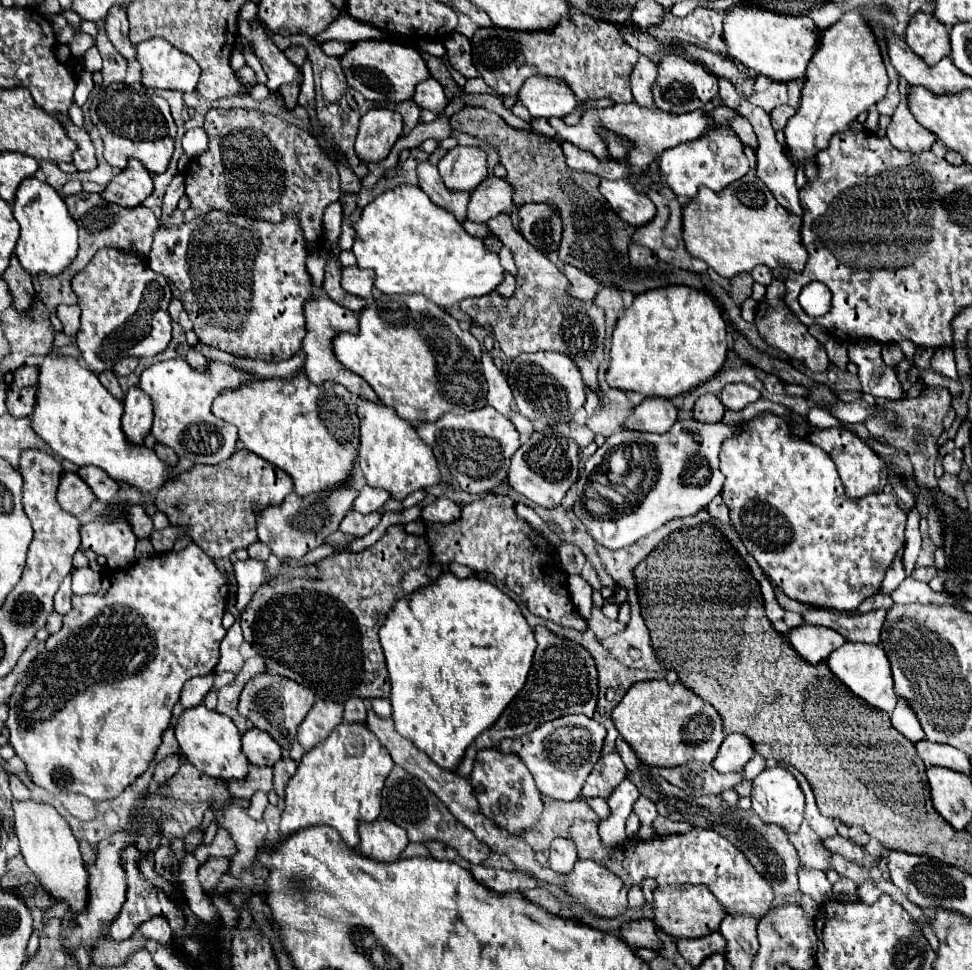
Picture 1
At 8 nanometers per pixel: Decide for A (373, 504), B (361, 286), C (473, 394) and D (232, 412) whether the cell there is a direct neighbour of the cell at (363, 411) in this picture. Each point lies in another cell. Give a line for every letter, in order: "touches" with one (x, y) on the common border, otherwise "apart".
A: touches (379, 488)
B: apart
C: touches (397, 414)
D: touches (359, 431)

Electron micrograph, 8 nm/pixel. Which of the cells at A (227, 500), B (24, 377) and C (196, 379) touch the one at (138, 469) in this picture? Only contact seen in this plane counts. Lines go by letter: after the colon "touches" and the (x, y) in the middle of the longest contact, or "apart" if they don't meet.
A: touches (173, 476)
B: touches (35, 392)
C: touches (188, 460)

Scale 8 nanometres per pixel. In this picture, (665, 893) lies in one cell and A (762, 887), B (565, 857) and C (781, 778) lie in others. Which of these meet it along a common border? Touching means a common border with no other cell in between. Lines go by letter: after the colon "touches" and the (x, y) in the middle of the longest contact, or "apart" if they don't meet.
A: touches (697, 884)
B: apart
C: apart

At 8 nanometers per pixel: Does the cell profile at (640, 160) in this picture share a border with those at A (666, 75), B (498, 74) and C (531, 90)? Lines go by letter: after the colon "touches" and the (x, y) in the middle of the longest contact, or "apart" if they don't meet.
A: touches (676, 113)
B: touches (623, 103)
C: touches (555, 116)

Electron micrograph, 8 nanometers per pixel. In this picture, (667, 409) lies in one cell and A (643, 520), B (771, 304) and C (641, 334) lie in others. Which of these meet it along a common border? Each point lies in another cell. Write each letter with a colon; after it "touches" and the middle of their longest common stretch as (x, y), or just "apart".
A: touches (650, 431)
B: apart
C: touches (659, 396)

